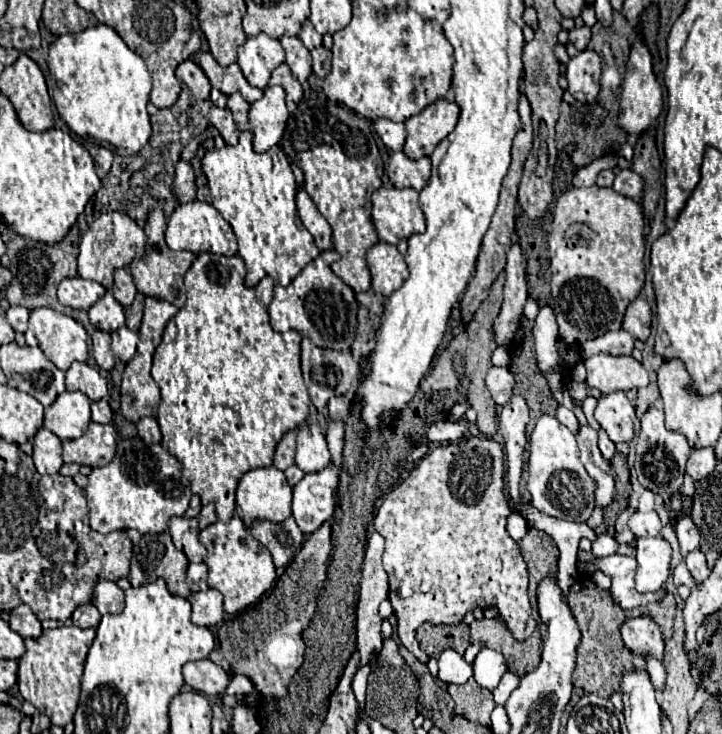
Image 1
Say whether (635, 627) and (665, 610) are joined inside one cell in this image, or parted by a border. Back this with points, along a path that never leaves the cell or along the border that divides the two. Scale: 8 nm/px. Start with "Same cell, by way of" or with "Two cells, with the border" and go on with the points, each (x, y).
Two cells, with the border (630, 619), (631, 617), (643, 615), (643, 613), (645, 613), (646, 615), (650, 615), (659, 624), (664, 639)

